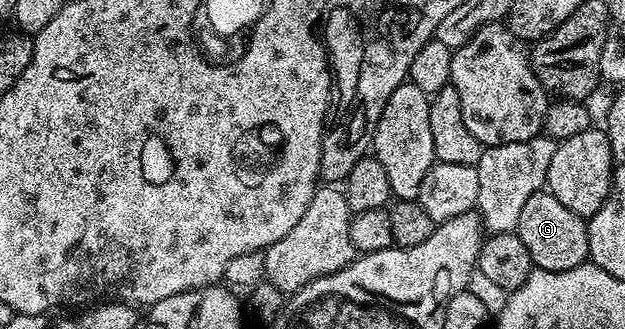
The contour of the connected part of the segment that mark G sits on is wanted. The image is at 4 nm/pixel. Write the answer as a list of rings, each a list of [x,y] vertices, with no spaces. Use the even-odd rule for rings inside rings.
[[[547,190],[535,192],[526,198],[522,214],[518,214],[515,233],[522,238],[526,250],[530,250],[533,265],[547,272],[577,268],[589,259],[585,217],[574,214],[574,210],[566,210],[566,206],[562,206],[562,202],[558,202],[558,198],[554,198]]]

